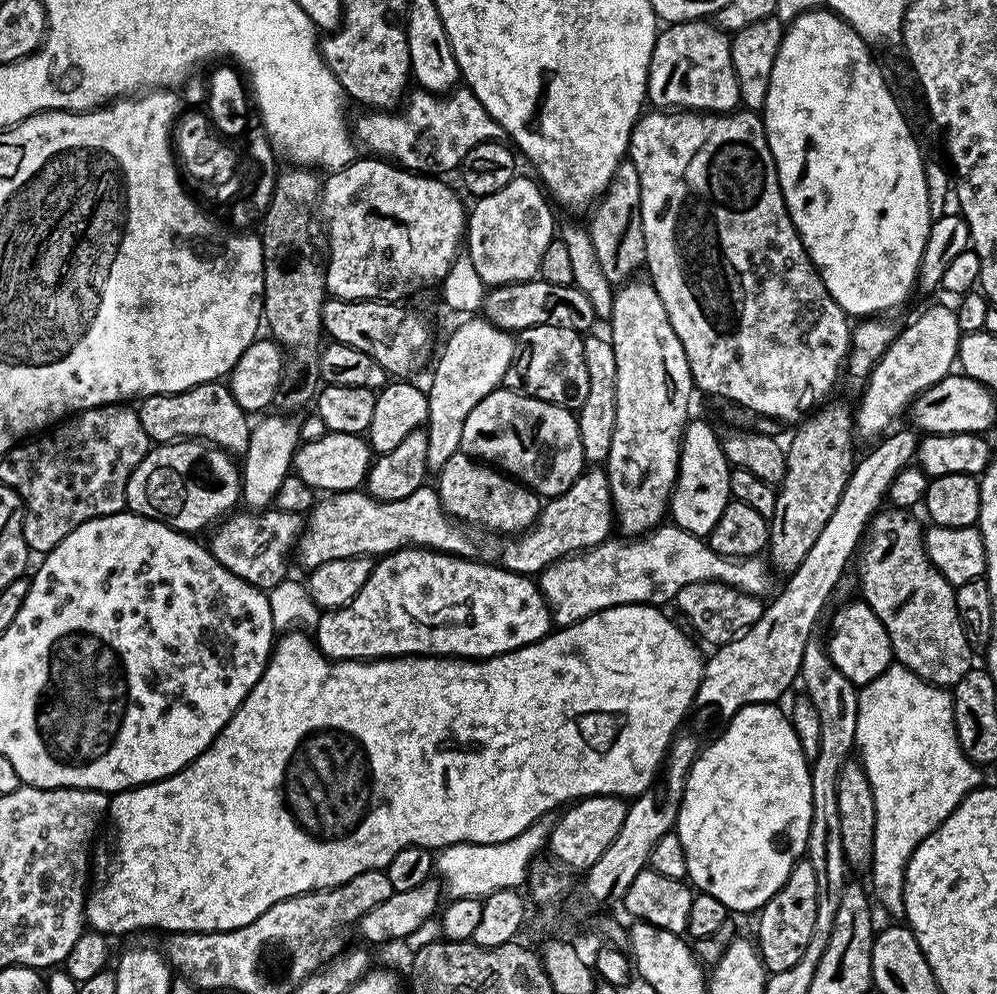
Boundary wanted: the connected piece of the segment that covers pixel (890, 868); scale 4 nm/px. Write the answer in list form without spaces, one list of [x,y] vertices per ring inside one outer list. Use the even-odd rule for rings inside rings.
[[[894,662],[878,678],[874,678],[874,682],[863,685],[859,693],[856,748],[858,759],[866,770],[866,778],[870,778],[870,790],[874,790],[876,811],[870,892],[879,907],[881,904],[890,915],[900,918],[904,915],[906,866],[914,850],[942,821],[950,818],[952,811],[975,788],[981,787],[981,769],[972,764],[960,749],[952,713],[952,694],[947,687],[931,684],[903,664]]]

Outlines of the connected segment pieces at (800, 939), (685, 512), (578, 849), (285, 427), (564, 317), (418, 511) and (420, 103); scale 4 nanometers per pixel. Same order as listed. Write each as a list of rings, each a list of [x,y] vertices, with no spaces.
[[[801,858],[794,870],[790,870],[790,878],[786,878],[782,890],[778,890],[778,894],[774,894],[774,898],[770,898],[770,902],[766,902],[758,912],[758,947],[760,957],[764,959],[764,967],[769,973],[790,970],[790,966],[802,958],[806,946],[810,946],[810,934],[814,934],[814,918],[817,914],[818,877],[814,875],[814,866],[810,866],[807,858]]]
[[[689,419],[684,425],[684,437],[680,439],[680,461],[670,501],[671,523],[692,535],[708,537],[718,518],[722,518],[722,510],[726,510],[731,497],[731,473],[721,437],[716,437],[715,430],[706,421]]]
[[[585,796],[559,813],[557,822],[552,827],[552,834],[548,838],[547,847],[552,848],[553,854],[557,857],[552,856],[565,869],[586,870],[590,866],[594,866],[594,862],[598,862],[598,858],[602,858],[606,846],[610,846],[610,842],[614,842],[614,838],[618,838],[618,830],[622,830],[622,822],[626,822],[627,813],[628,804],[621,797]]]
[[[288,414],[268,415],[261,415],[257,419],[261,420],[252,424],[252,433],[242,454],[240,499],[243,507],[248,510],[267,510],[273,507],[278,486],[282,486],[282,478],[293,471],[296,450],[302,440],[300,424],[296,418]]]
[[[539,278],[489,287],[484,293],[482,316],[492,324],[509,330],[523,330],[539,324],[549,324],[572,328],[581,334],[591,333],[592,323],[597,323],[598,320],[594,306],[590,306],[590,298],[586,298],[582,290],[572,284],[558,286]]]
[[[435,487],[419,488],[410,494],[410,498],[401,500],[376,500],[367,491],[353,490],[329,495],[313,507],[306,527],[296,542],[294,556],[300,559],[304,570],[317,568],[338,558],[379,558],[399,548],[411,547],[431,548],[434,552],[447,552],[449,556],[472,558],[477,553],[476,540],[471,534],[465,525],[448,515]]]
[[[457,86],[444,95],[417,87],[407,93],[399,111],[364,110],[354,120],[354,136],[372,151],[369,153],[383,154],[399,167],[421,174],[444,174],[440,172],[459,169],[462,158],[466,158],[474,146],[505,139],[502,126],[490,118],[486,106],[478,102],[467,86]]]

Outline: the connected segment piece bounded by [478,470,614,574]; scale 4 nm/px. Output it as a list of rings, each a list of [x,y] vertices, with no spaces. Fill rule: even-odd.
[[[585,470],[581,472],[576,481],[567,488],[560,496],[551,497],[541,507],[540,516],[532,527],[525,532],[515,536],[512,534],[500,534],[495,538],[484,538],[480,544],[481,561],[495,564],[501,568],[509,568],[511,572],[521,574],[539,574],[544,569],[551,566],[556,560],[564,556],[571,556],[574,552],[583,552],[584,549],[593,548],[604,542],[613,535],[614,532],[614,513],[612,511],[612,495],[608,485],[608,474],[604,470]]]

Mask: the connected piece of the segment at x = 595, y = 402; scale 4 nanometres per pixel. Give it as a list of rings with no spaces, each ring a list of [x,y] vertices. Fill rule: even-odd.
[[[607,335],[584,336],[586,354],[586,378],[590,378],[590,390],[586,390],[586,402],[575,413],[578,438],[582,442],[584,459],[589,465],[600,466],[608,459],[610,442],[614,442],[616,421],[616,387],[618,386],[618,358],[614,358],[614,346]]]

